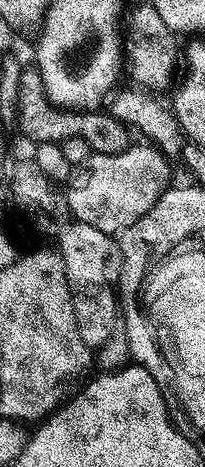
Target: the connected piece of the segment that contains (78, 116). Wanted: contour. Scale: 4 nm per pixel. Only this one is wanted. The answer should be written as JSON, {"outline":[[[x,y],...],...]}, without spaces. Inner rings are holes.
{"outline":[[[22,83],[17,100],[16,122],[18,129],[31,143],[59,143],[64,137],[88,139],[88,147],[96,153],[116,155],[129,149],[132,144],[131,130],[115,117],[112,112],[98,109],[64,109],[50,102],[41,84]]]}

